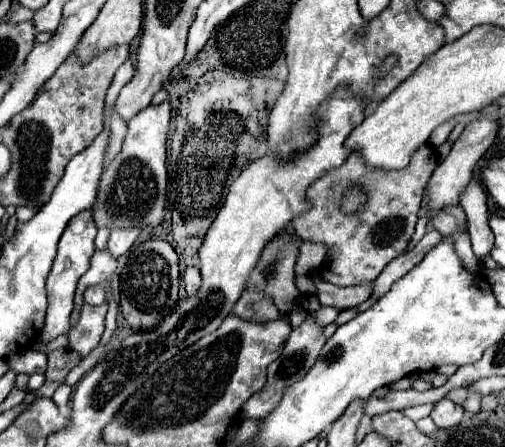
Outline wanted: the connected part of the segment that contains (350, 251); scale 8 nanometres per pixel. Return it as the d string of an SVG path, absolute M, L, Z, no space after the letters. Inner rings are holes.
M430 144L416 150L410 164L398 172L368 170L354 154L340 168L328 170L320 176L320 180L308 186L306 202L310 208L292 220L292 228L304 242L318 242L326 246L326 260L320 268L326 282L336 286L354 286L376 280L386 264L404 252L414 234L424 186L436 166L438 152L430 148ZM350 182L366 184L368 202L358 214L340 214L340 194Z

